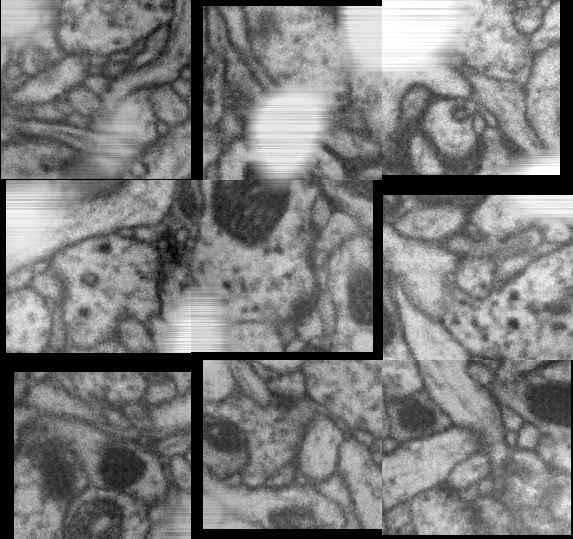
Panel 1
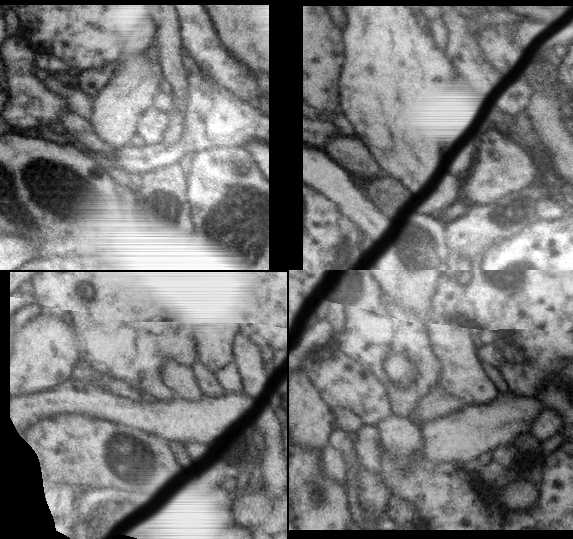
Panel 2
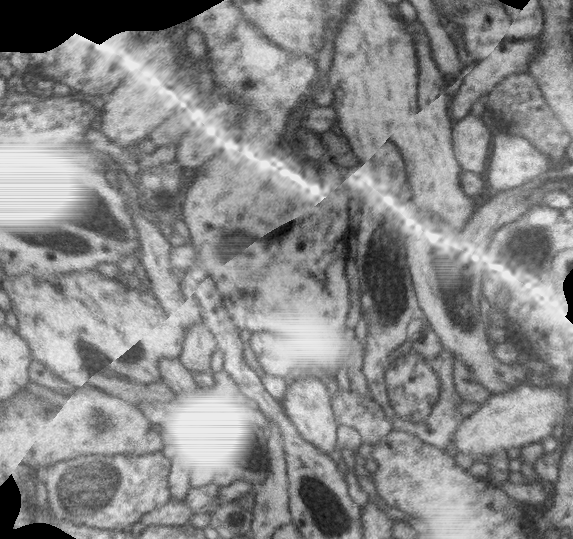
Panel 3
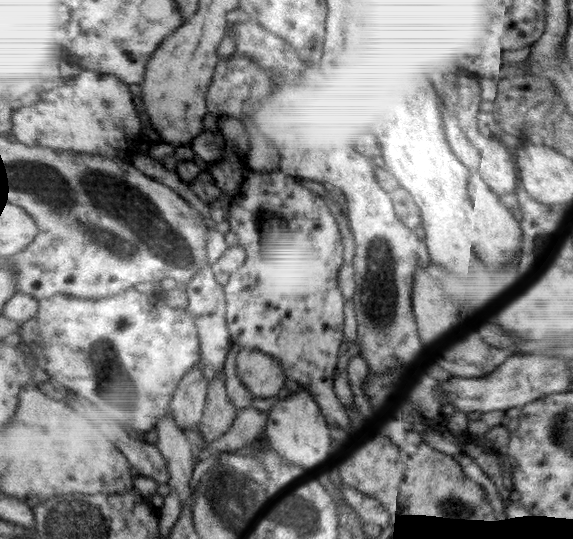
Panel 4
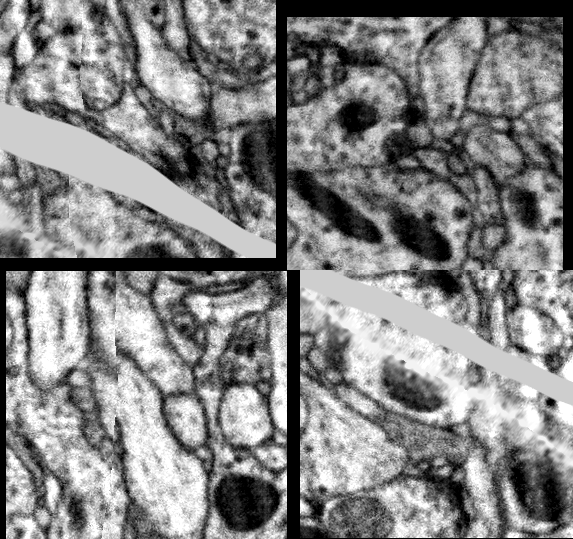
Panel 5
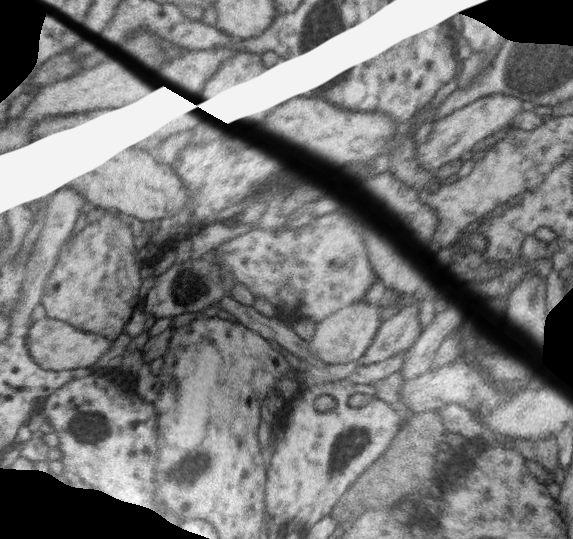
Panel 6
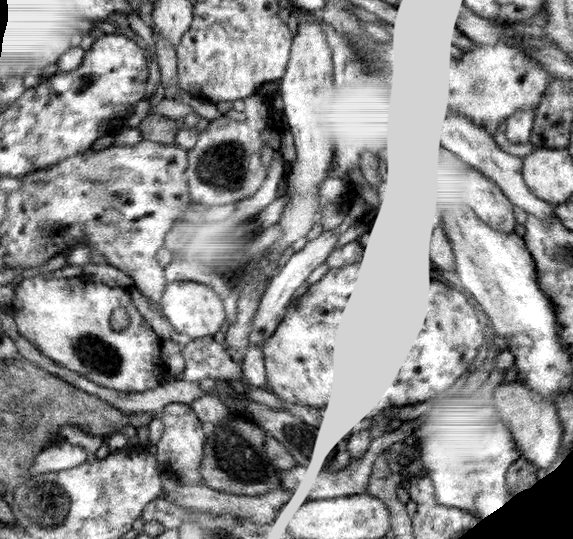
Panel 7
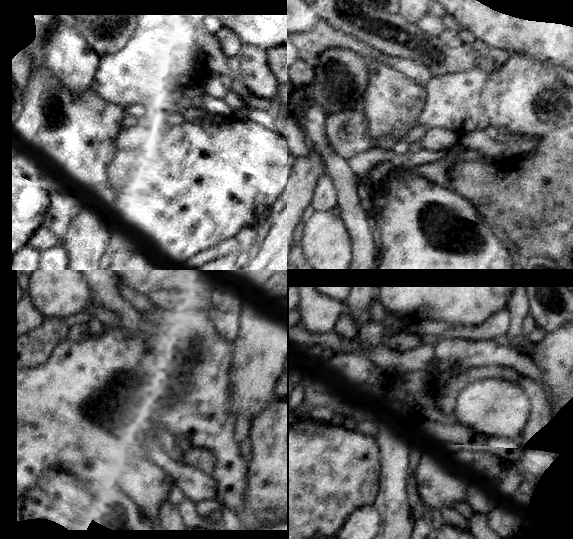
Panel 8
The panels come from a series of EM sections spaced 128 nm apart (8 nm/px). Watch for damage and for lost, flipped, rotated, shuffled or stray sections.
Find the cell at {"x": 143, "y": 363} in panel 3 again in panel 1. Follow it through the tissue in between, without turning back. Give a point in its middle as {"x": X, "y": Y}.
{"x": 106, "y": 279}

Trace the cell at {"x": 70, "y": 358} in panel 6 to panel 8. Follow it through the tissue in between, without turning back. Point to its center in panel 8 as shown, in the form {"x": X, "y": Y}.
{"x": 360, "y": 528}

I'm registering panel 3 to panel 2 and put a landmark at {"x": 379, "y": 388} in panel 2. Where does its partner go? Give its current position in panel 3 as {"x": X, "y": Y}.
{"x": 392, "y": 410}

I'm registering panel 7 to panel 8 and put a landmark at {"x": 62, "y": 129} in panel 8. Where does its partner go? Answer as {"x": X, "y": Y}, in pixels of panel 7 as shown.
{"x": 554, "y": 385}

